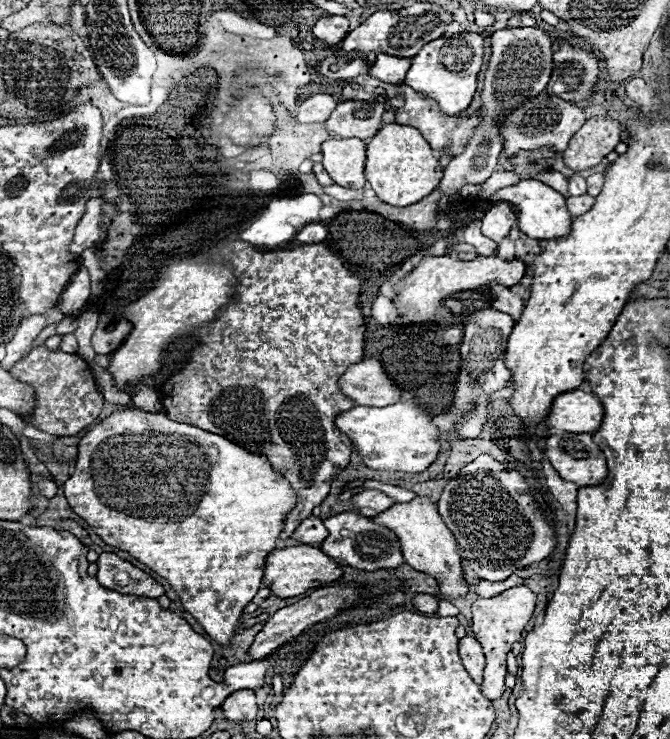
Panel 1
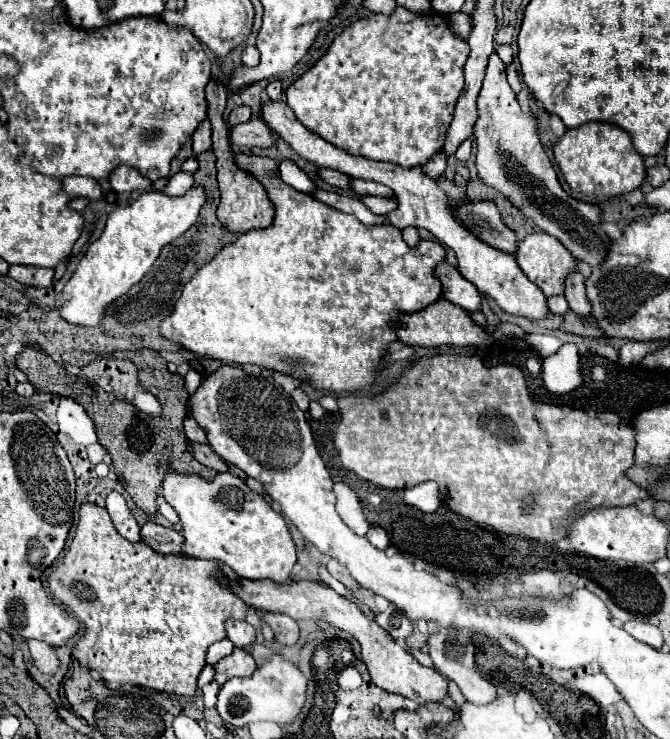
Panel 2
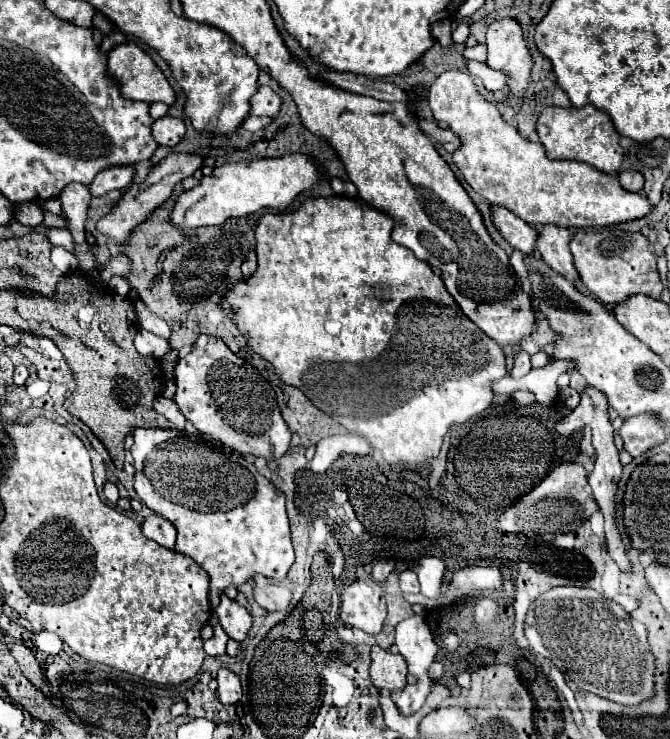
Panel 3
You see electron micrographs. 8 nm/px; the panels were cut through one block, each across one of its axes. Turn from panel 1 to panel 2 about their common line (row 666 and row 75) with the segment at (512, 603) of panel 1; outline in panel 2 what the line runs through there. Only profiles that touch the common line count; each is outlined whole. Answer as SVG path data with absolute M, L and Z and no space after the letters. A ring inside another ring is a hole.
M494 52L488 60L484 84L478 96L478 122L474 128L478 142L478 176L484 184L506 194L526 220L542 232L556 236L578 262L600 266L610 244L610 238L600 228L600 210L594 204L574 200L562 190L552 162L542 150L536 128L536 118L520 108L510 84L506 82L506 68Z

